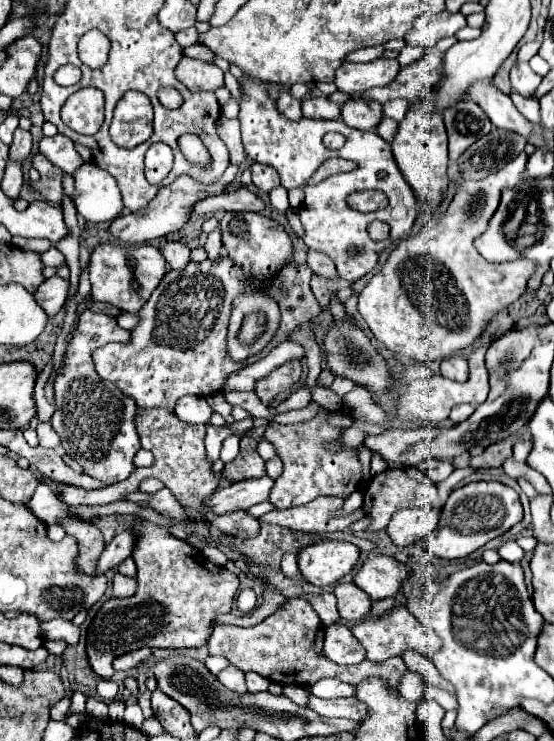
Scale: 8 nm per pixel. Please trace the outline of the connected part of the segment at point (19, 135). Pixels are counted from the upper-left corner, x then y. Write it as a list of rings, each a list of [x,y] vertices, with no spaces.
[[[17,129],[13,143],[9,147],[9,161],[19,161],[23,163],[31,155],[31,133]]]

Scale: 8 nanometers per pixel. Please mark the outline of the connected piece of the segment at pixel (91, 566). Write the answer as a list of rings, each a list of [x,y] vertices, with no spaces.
[[[63,519],[59,523],[65,527],[65,531],[69,535],[75,535],[79,541],[79,557],[77,557],[79,571],[83,571],[87,575],[95,575],[97,561],[105,547],[101,531],[93,523],[79,521],[79,519]]]

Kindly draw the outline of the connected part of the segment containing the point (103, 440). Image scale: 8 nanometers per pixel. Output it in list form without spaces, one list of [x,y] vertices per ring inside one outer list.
[[[91,311],[81,313],[79,327],[65,353],[65,369],[55,381],[55,413],[51,427],[61,437],[65,453],[75,459],[87,475],[105,485],[113,485],[135,471],[133,457],[141,445],[135,431],[137,405],[133,405],[133,399],[121,395],[113,383],[105,383],[97,377],[93,367],[93,351],[99,347],[99,335],[129,335],[129,331],[117,327],[115,319],[109,315]]]

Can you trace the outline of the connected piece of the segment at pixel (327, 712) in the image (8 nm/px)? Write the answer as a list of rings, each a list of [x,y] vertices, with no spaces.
[[[309,695],[307,707],[323,717],[347,717],[353,721],[361,721],[367,715],[365,705],[361,705],[361,701],[357,701],[355,697],[325,701],[325,699],[319,699],[315,695]]]

